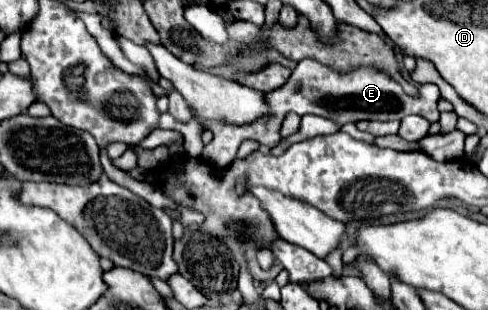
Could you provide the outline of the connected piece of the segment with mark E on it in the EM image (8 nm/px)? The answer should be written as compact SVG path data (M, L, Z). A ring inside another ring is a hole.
M302 60L292 72L288 84L282 90L266 94L266 98L270 98L270 106L274 106L274 114L278 114L278 118L284 118L288 112L296 112L298 116L316 114L338 124L360 120L402 120L410 114L418 114L428 122L438 122L440 118L440 112L436 108L440 90L436 84L422 84L416 96L408 96L402 86L398 86L398 82L394 82L386 72L374 66L360 66L352 72L342 74L326 64ZM298 84L302 88L298 88Z

